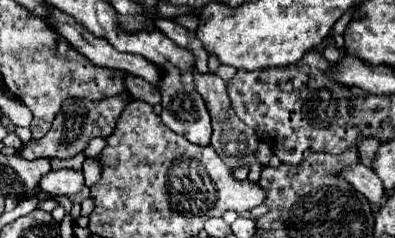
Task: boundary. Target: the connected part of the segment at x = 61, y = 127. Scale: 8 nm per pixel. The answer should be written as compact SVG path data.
M81 98L65 100L61 106L61 112L53 120L53 126L45 134L45 138L31 140L31 142L23 144L19 154L27 160L33 160L33 158L73 158L81 150L85 150L85 146L89 144L91 138L107 138L115 130L115 122L127 102L129 102L129 98L109 98L107 102L89 102L89 100L81 100Z

